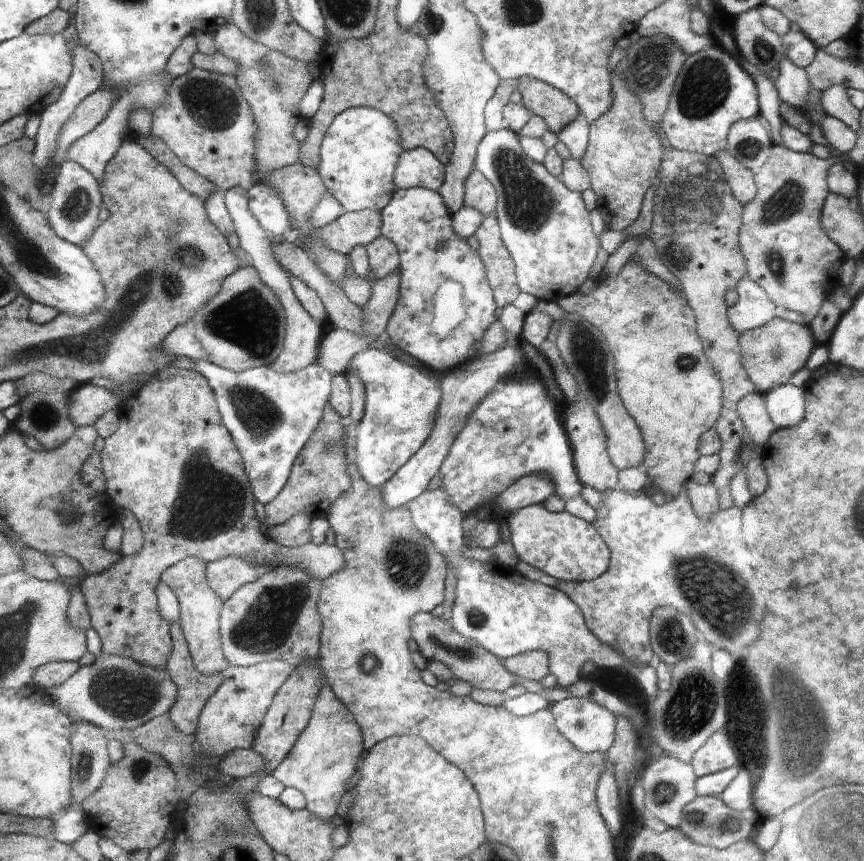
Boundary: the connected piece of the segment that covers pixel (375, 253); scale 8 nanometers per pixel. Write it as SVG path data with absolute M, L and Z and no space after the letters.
M381 235L366 245L372 278L384 279L398 271L401 264L398 247L389 238Z

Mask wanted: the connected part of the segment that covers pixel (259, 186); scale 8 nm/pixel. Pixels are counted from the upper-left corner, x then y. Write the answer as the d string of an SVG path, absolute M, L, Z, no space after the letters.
M258 182L247 190L249 209L269 238L282 240L282 234L295 228L282 197L270 185Z

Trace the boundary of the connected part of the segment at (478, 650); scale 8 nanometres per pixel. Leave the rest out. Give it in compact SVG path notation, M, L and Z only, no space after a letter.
M418 611L412 620L415 646L419 647L422 656L430 661L445 664L458 680L465 680L473 689L495 690L504 692L508 687L519 684L526 688L528 693L538 693L545 689L546 684L532 679L516 678L508 669L501 667L500 659L487 650L484 650L474 640L460 636L451 625L441 617L434 617L431 613Z

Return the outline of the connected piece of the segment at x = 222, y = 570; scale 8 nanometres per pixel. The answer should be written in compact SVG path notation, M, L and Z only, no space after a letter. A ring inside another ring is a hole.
M229 556L219 561L207 562L205 576L209 587L225 601L232 598L245 584L260 579L270 569L266 565L255 567L241 558Z

